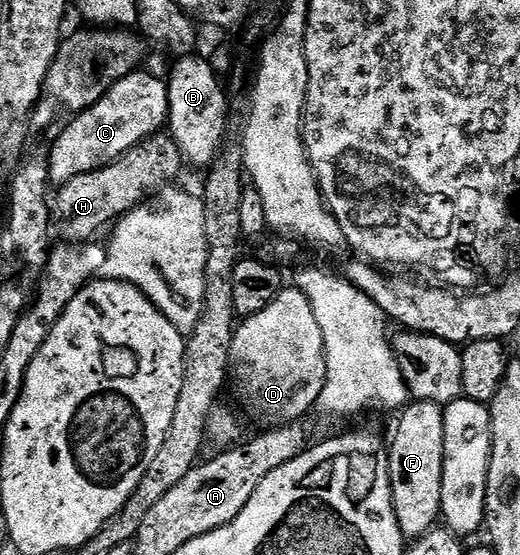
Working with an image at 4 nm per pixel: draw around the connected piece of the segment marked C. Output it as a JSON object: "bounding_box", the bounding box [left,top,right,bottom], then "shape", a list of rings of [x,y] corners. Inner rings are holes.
{"bounding_box":[49,72,168,184],"shape":[[[133,72],[111,83],[88,110],[81,110],[68,127],[61,129],[51,143],[49,176],[59,184],[86,172],[117,162],[130,148],[152,134],[159,134],[168,121],[168,83],[163,77]]]}

